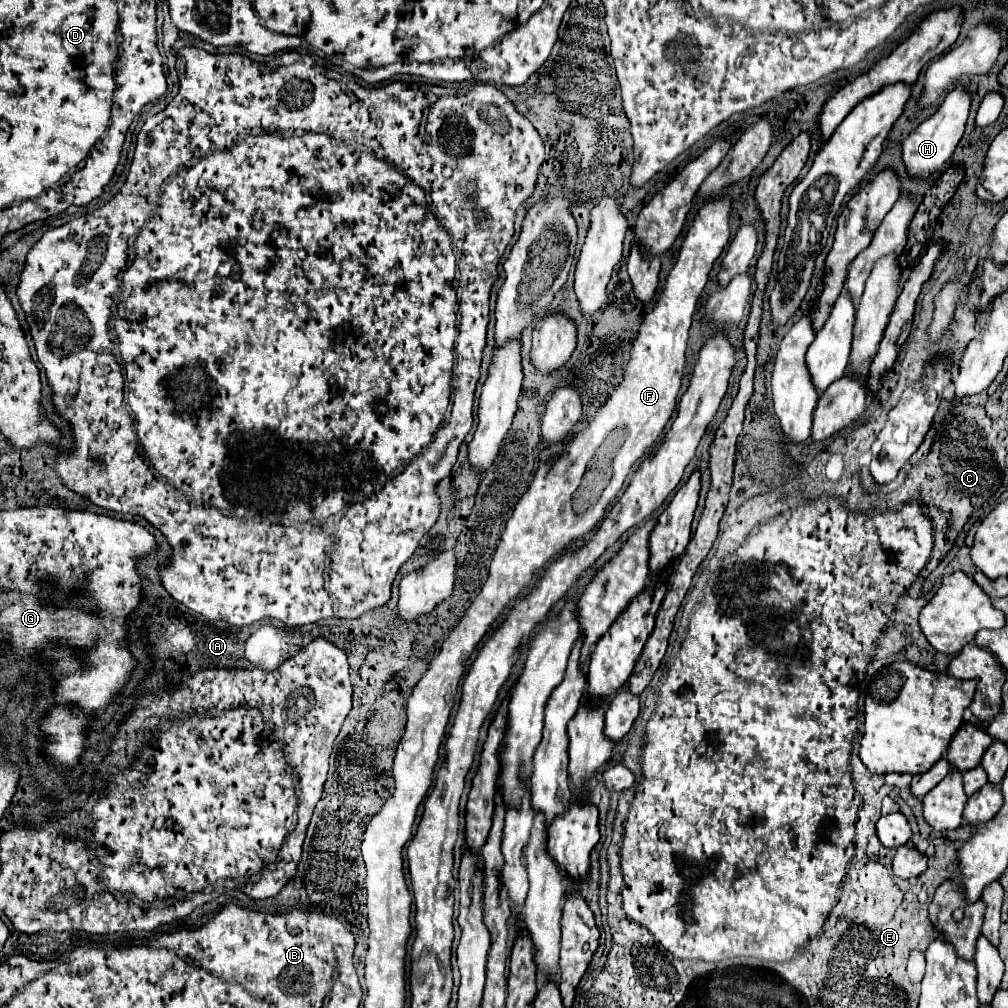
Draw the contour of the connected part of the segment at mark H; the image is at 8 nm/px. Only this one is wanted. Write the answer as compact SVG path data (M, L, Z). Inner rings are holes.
M954 89L938 105L934 115L930 115L926 121L922 121L916 127L916 131L904 141L904 145L902 145L902 163L904 163L910 179L926 181L936 171L942 171L946 167L946 163L954 155L954 149L956 149L958 141L964 135L968 109L970 109L970 95L966 91L962 91L962 89Z

